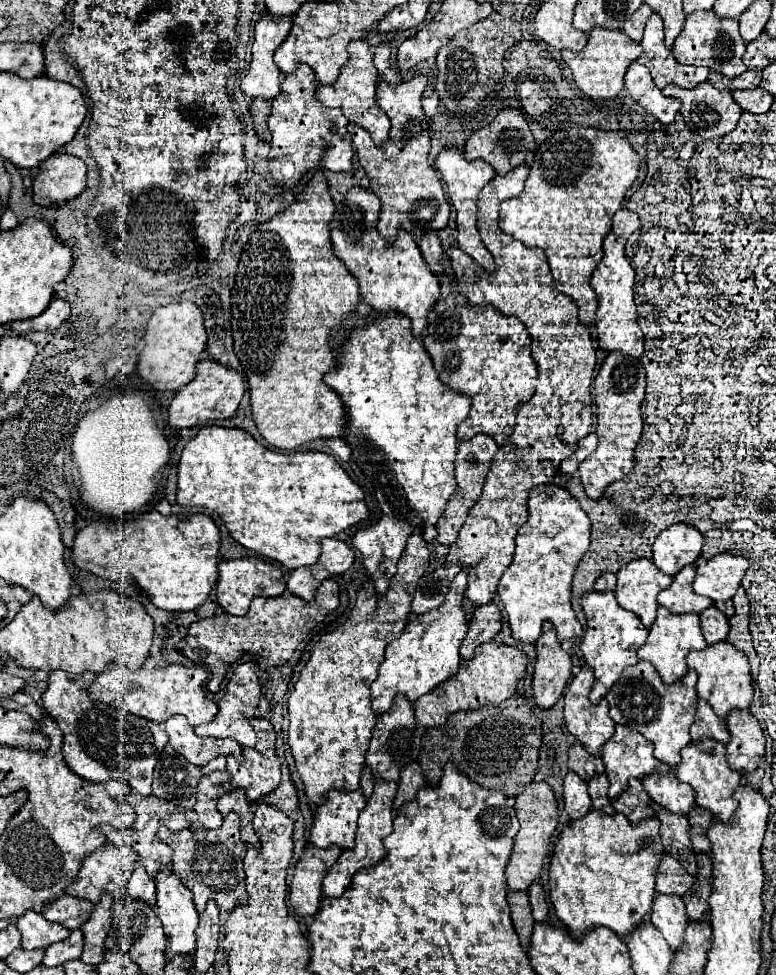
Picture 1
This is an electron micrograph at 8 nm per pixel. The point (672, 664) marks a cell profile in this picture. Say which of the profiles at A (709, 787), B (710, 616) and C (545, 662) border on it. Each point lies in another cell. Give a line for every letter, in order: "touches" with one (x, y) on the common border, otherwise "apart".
A: apart
B: touches (701, 630)
C: apart

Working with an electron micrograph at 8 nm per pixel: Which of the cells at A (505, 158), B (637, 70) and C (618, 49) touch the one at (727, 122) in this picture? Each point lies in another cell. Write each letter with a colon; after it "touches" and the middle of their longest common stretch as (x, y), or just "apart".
A: apart
B: touches (672, 96)
C: apart

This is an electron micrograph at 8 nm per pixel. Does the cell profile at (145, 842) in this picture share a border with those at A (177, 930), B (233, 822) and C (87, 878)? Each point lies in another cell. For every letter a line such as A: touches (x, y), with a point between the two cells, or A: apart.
A: touches (162, 871)
B: touches (172, 854)
C: touches (134, 852)

